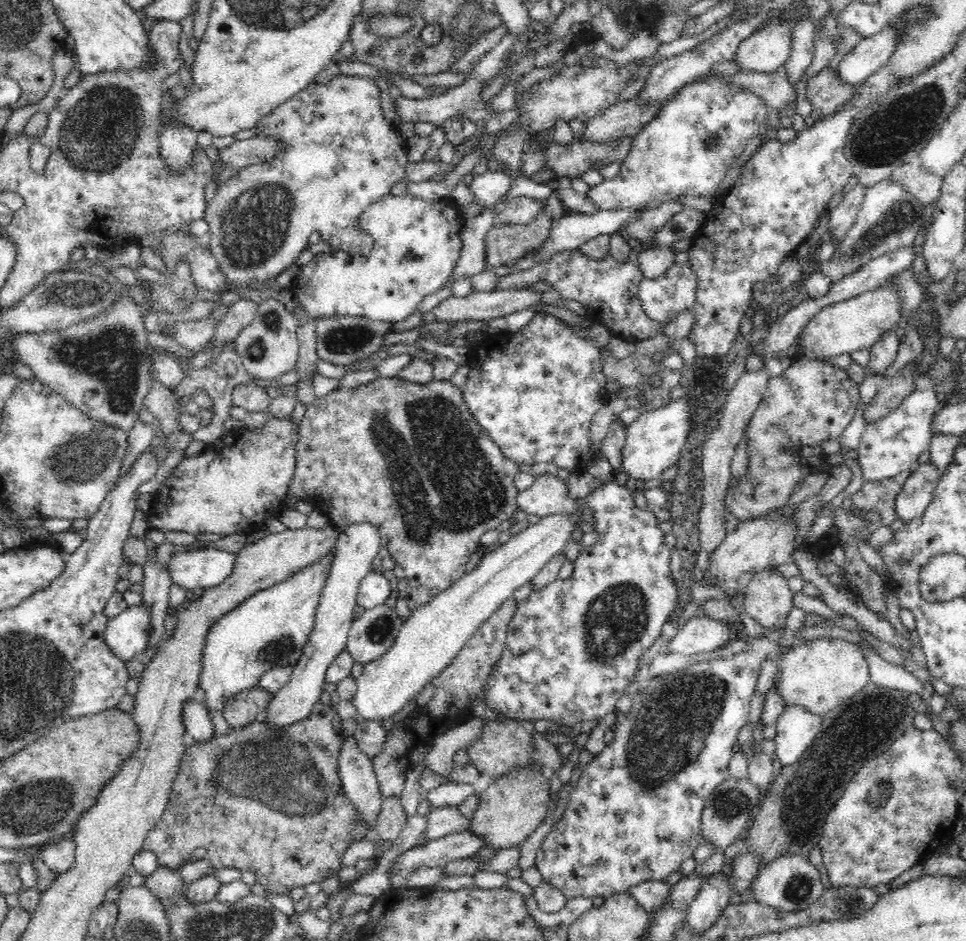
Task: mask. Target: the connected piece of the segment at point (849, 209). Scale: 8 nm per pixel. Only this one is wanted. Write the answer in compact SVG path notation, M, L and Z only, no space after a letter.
M856 187L847 190L837 207L829 213L829 230L833 236L843 237L849 232L859 214L862 204L863 189Z

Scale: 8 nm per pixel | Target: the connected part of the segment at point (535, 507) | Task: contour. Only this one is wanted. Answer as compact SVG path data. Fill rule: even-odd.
M552 474L537 476L530 488L517 497L519 510L540 519L564 512L569 502L567 482Z

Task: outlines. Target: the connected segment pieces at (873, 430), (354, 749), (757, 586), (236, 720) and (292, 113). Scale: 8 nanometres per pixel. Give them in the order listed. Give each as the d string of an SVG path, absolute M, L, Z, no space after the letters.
M934 388L916 390L908 394L898 408L873 423L866 424L858 446L857 460L862 467L866 482L884 480L910 470L913 462L918 461L922 452L928 451L933 438L932 426L934 414L940 408L938 394Z
M352 735L344 737L339 752L339 775L346 795L350 798L352 805L356 807L357 821L364 819L366 823L372 825L372 828L375 828L384 796L379 790L378 779L376 779L371 758L360 750L357 740Z
M772 568L752 574L754 577L744 590L744 605L741 609L748 612L752 619L768 630L784 628L788 612L792 610L792 598L794 598L794 593L790 590L788 580L782 574L772 572Z
M258 686L239 692L225 702L223 716L231 730L250 726L267 712L272 694Z
M340 73L325 84L318 84L314 80L305 90L279 105L270 114L266 114L258 124L254 124L254 127L260 130L260 133L256 135L262 137L274 136L278 141L284 143L284 148L276 154L276 158L242 167L236 175L219 184L215 196L207 204L205 214L205 220L210 227L209 234L206 237L209 245L208 251L215 256L220 270L226 275L229 288L232 290L246 290L246 288L256 289L268 284L268 282L272 284L279 274L282 274L292 264L296 264L296 260L300 260L300 254L302 254L302 250L305 251L308 248L308 240L313 232L320 233L323 242L339 252L358 256L368 256L370 254L370 251L374 248L374 240L366 235L363 230L359 230L358 218L371 204L390 194L390 188L392 188L393 184L404 181L405 170L409 163L406 157L409 141L402 140L397 133L396 127L390 126L390 123L386 121L382 112L380 97L381 90L375 84L374 79Z

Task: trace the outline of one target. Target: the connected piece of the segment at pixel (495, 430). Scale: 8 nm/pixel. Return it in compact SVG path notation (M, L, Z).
M536 312L532 320L517 332L491 335L469 346L466 363L469 374L462 390L464 401L478 425L489 433L509 460L518 465L554 463L560 469L568 469L571 475L584 472L595 456L588 436L592 418L609 402L601 354L610 351L609 340L613 335L602 323L592 322L587 328L569 326L550 313Z

